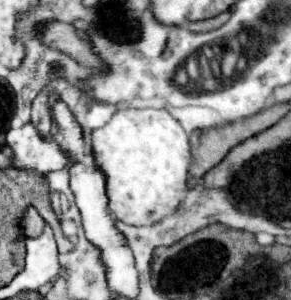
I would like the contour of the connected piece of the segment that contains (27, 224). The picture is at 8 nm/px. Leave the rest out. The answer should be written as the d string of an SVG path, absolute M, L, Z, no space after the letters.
M27 209L25 217L23 217L23 229L25 229L25 235L29 235L29 237L39 235L39 233L43 231L43 225L45 225L43 217L41 217L35 209Z

